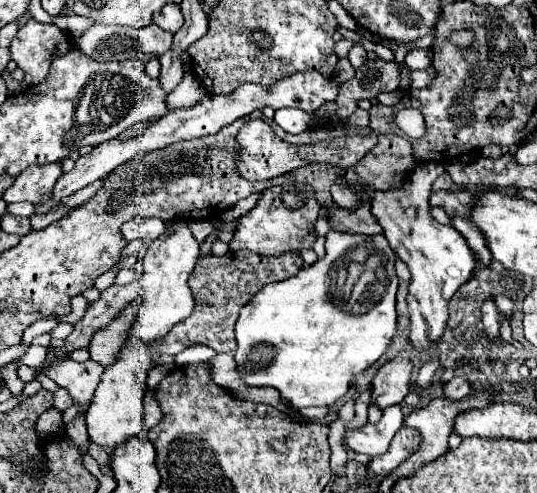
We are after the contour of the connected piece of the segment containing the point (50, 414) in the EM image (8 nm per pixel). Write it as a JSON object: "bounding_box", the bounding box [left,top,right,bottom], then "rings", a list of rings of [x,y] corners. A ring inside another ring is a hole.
{"bounding_box":[37,409,61,441],"rings":[[[55,409],[45,411],[39,419],[37,419],[37,437],[39,441],[47,441],[51,435],[55,435],[61,427],[61,413],[55,413]]]}

